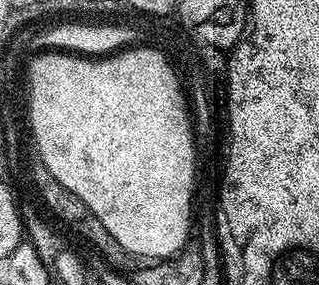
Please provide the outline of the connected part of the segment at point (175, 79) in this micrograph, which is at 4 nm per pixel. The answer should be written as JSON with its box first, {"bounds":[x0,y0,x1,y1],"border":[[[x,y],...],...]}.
{"bounds":[29,51,197,261],"border":[[[131,51],[131,55],[119,55],[119,59],[106,61],[76,61],[76,59],[59,59],[59,55],[47,55],[47,59],[39,59],[35,67],[31,67],[31,92],[35,100],[31,102],[35,123],[29,128],[29,135],[35,138],[34,149],[45,165],[45,169],[65,189],[73,193],[87,206],[88,212],[99,218],[98,226],[106,231],[114,242],[118,243],[128,256],[144,255],[147,261],[162,261],[176,256],[188,246],[187,238],[193,235],[193,200],[191,190],[197,184],[195,171],[195,132],[192,116],[189,114],[189,99],[185,94],[181,75],[173,63],[163,63],[155,51]]]}

